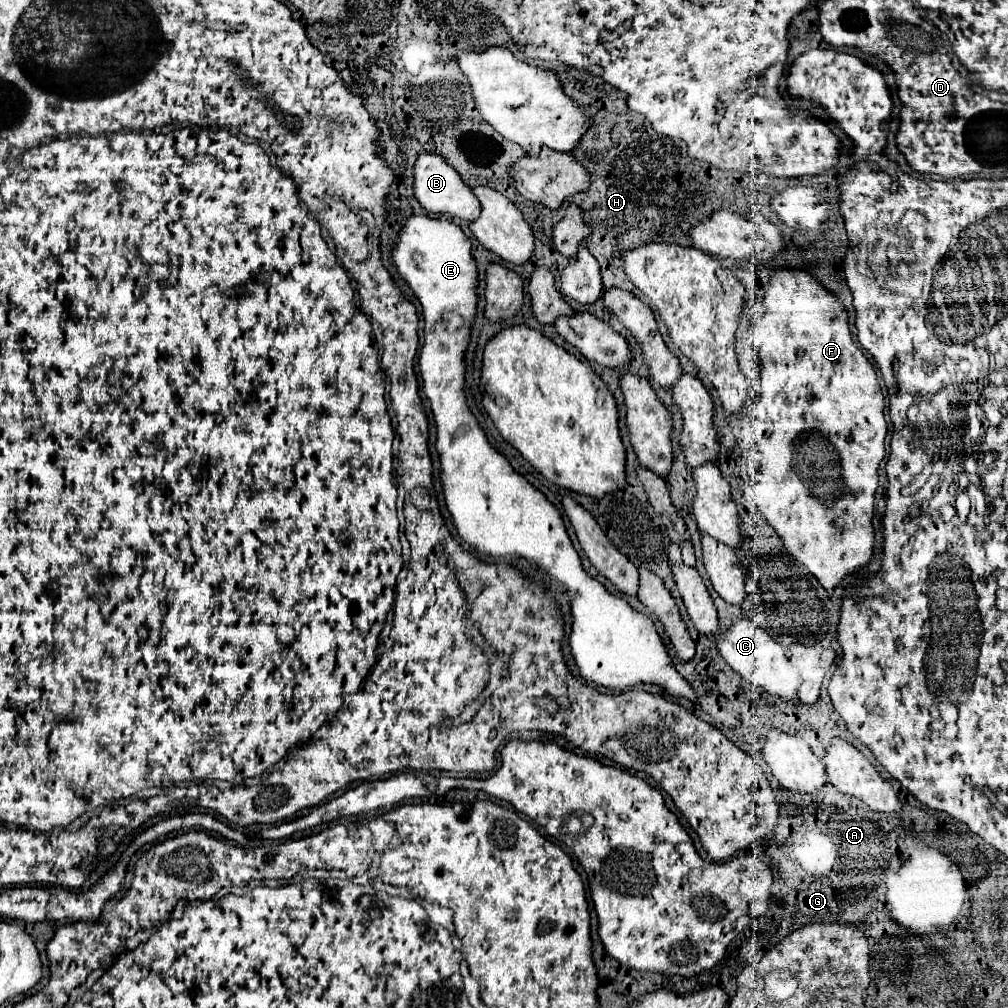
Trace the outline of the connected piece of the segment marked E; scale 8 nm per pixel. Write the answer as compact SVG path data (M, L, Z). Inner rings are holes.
M412 215L398 235L392 263L424 309L424 347L418 363L424 393L430 399L438 429L436 449L442 463L446 507L458 535L488 555L520 555L566 587L574 617L570 649L586 681L616 689L650 683L660 685L672 697L684 697L696 703L694 689L674 669L654 623L644 613L634 611L624 599L608 593L600 581L582 569L560 511L520 477L504 455L490 447L482 427L476 425L476 417L466 405L464 355L470 345L478 305L478 269L468 237L454 221Z

